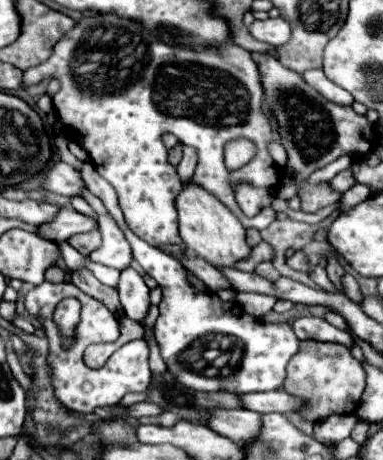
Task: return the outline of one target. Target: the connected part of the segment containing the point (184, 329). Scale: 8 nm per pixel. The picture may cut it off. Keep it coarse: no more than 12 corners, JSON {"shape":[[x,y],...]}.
{"shape":[[81,176],[163,287],[153,333],[193,391],[279,389],[291,325],[195,291],[175,257],[129,229],[115,190]]}

